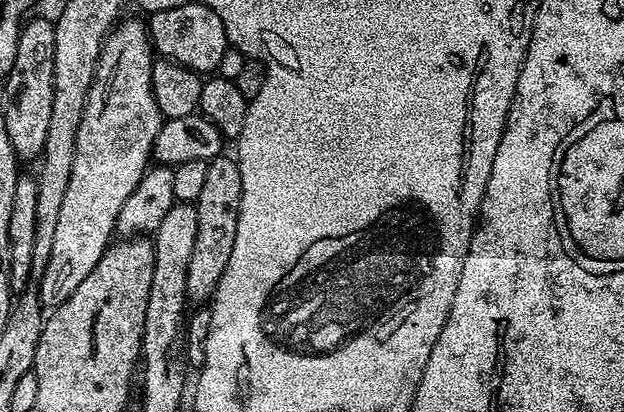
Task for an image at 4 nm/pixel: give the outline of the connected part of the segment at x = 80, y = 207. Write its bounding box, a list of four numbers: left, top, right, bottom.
[38,18,165,309]

